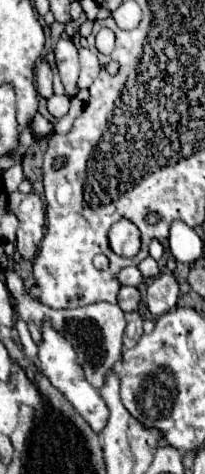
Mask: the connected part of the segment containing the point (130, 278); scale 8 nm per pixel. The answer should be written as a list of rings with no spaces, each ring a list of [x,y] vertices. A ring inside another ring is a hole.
[[[126,267],[118,273],[118,279],[122,285],[140,285],[142,283],[142,273],[138,267]]]

